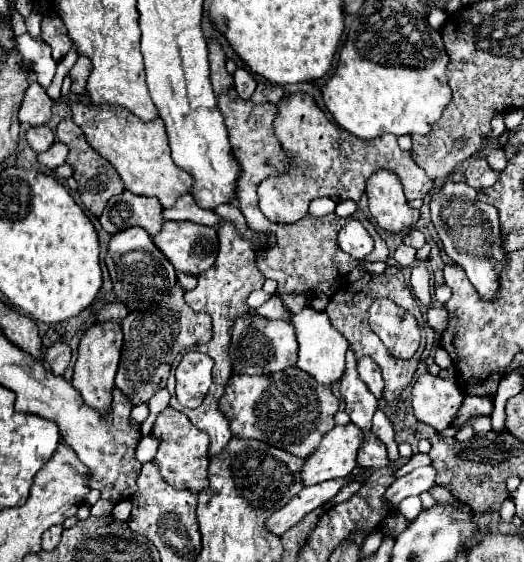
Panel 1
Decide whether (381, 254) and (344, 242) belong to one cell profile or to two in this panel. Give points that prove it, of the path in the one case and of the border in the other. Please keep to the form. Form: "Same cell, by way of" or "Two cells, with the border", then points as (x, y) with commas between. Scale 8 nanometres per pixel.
Two cells, with the border (355, 216), (356, 220), (363, 224), (363, 227), (369, 232), (374, 241), (373, 250), (365, 257), (365, 261)

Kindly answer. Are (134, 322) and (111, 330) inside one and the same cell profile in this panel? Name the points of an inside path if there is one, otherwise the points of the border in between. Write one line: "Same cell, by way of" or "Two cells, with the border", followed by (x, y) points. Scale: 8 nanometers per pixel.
Two cells, with the border (114, 388), (114, 380), (120, 363), (121, 351), (124, 341), (123, 330), (120, 322)

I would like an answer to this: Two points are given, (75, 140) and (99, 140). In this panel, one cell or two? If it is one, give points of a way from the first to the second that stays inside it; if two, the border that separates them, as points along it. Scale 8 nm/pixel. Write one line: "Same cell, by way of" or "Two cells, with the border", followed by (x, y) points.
Two cells, with the border (70, 118), (81, 128), (87, 143), (96, 152), (99, 152), (99, 155), (115, 168), (115, 171), (119, 172), (119, 177), (123, 180), (125, 190)

